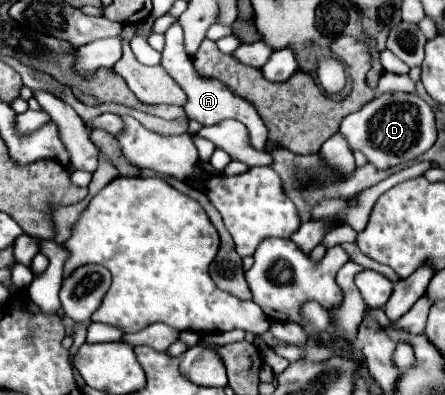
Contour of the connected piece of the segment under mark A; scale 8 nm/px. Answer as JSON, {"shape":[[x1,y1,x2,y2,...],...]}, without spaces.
{"shape":[[174,24,168,28,166,32,166,46,164,46,164,68,166,72,176,80,176,84,186,92,188,96,188,104,184,106,186,110,186,116,190,120,196,120,200,122,202,126,212,126,212,124,218,124,226,118,232,118,232,120,238,120,242,122,246,128,248,128,248,134,250,134,250,142,256,150,264,150,264,144,268,140,268,128,264,126,262,118,258,118,258,112,256,108,248,102,248,100,242,100,238,94,230,92,226,88,226,84,222,84,220,80,216,78,208,78,208,76,202,76,194,64,192,64,192,58,186,54,184,50,184,32,182,32,182,26,180,24]]}

